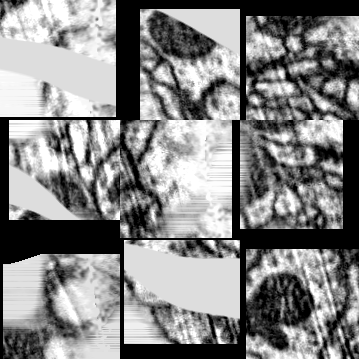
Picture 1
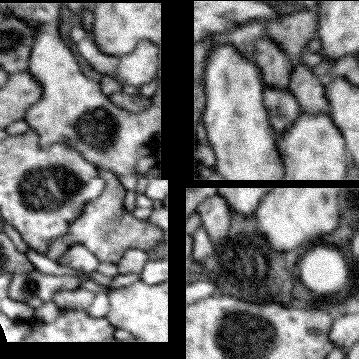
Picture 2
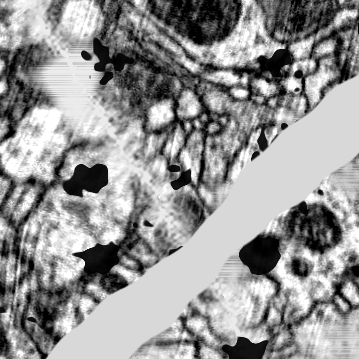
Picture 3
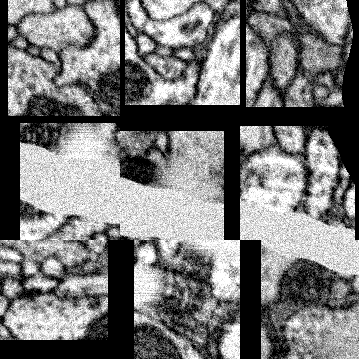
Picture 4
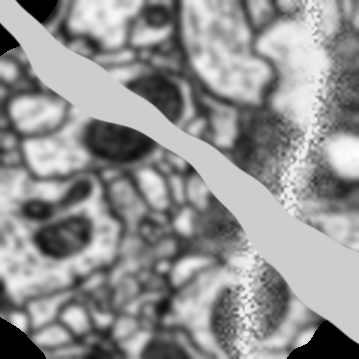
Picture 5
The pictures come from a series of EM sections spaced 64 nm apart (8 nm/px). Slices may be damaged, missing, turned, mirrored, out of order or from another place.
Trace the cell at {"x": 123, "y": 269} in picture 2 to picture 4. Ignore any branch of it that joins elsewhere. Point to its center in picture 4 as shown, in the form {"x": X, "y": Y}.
{"x": 52, "y": 267}

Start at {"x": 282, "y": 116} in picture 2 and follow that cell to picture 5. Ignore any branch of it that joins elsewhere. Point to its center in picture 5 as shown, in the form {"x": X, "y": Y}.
{"x": 258, "y": 7}

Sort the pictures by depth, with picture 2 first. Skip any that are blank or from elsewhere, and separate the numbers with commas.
2, 4, 1, 3, 5

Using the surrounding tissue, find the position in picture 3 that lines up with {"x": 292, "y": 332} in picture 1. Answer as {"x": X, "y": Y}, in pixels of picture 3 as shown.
{"x": 314, "y": 262}

